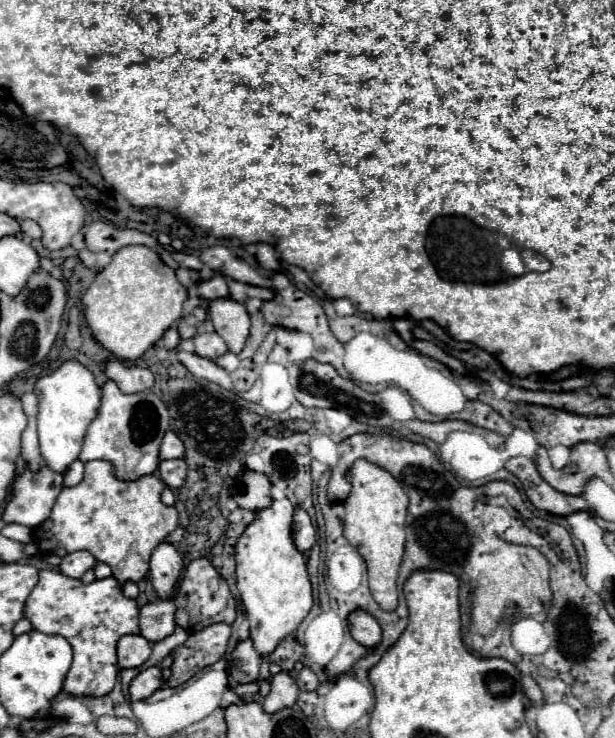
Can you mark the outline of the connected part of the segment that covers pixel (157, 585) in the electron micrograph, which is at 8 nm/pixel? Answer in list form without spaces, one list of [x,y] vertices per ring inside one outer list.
[[[159,544],[151,554],[151,584],[159,598],[167,600],[175,592],[175,582],[183,570],[183,560],[173,544]]]

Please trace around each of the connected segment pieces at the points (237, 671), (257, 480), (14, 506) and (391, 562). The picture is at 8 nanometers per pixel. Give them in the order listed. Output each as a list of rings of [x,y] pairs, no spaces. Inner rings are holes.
[[[247,638],[237,644],[237,648],[231,654],[231,676],[235,682],[247,684],[257,680],[261,666],[261,654],[255,650],[253,642]]]
[[[241,468],[241,472],[231,480],[229,490],[239,508],[263,510],[271,506],[271,482],[265,474],[259,474],[255,470]]]
[[[45,464],[39,472],[25,468],[11,486],[1,520],[37,528],[51,514],[55,498],[59,496],[59,490],[63,490],[63,476],[65,474],[55,474]]]
[[[359,458],[351,470],[351,492],[343,504],[345,516],[341,520],[343,534],[353,544],[369,570],[369,588],[375,602],[391,612],[397,608],[397,570],[405,548],[405,514],[407,514],[407,494],[401,484],[381,466],[375,466]]]

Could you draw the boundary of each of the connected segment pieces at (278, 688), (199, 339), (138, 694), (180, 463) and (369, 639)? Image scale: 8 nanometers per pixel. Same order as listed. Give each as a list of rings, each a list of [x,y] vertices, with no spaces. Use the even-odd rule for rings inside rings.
[[[279,672],[271,678],[271,692],[263,700],[263,710],[267,714],[273,714],[281,708],[293,706],[299,696],[299,688],[295,680],[287,672]]]
[[[215,332],[213,334],[195,334],[193,336],[193,344],[195,344],[195,352],[199,356],[211,358],[211,360],[215,360],[217,356],[227,352],[225,340],[219,334],[215,334]]]
[[[151,666],[143,672],[139,672],[131,684],[129,684],[129,694],[131,694],[131,700],[145,700],[149,698],[155,690],[159,690],[163,684],[161,680],[161,670],[157,666]]]
[[[173,458],[173,460],[163,460],[159,464],[159,476],[163,478],[163,482],[177,490],[183,486],[185,476],[187,476],[187,464],[183,458]]]
[[[353,610],[347,618],[349,622],[349,630],[351,630],[351,636],[367,646],[367,648],[373,648],[381,642],[381,626],[379,622],[365,610]]]

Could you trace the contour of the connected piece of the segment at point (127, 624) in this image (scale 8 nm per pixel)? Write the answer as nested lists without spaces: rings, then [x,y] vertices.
[[[41,570],[39,582],[25,602],[25,618],[33,630],[59,634],[73,648],[73,664],[67,672],[63,690],[73,696],[105,696],[117,682],[117,640],[125,634],[137,634],[139,606],[125,598],[121,584],[109,576],[83,584],[77,578],[67,578],[57,570]]]

